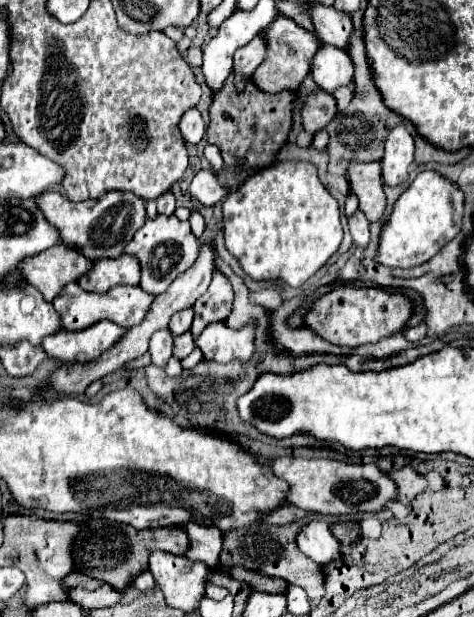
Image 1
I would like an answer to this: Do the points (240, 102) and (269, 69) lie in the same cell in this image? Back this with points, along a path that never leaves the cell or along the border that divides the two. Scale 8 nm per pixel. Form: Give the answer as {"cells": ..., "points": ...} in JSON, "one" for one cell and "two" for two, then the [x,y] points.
{"cells":"two","points":[[252,80],[259,89],[262,89],[267,93],[277,94],[281,93],[281,91],[286,90],[294,92]]}

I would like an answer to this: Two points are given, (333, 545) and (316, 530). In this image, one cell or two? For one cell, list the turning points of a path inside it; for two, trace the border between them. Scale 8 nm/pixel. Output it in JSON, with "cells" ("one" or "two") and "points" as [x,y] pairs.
{"cells":"one","points":[[324,539]]}

